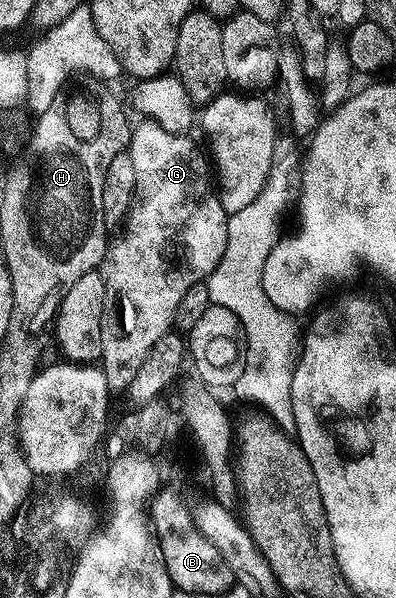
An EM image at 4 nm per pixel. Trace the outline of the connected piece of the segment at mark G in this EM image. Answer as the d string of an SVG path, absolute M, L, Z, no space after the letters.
M150 119L139 121L132 130L127 150L131 163L135 163L135 200L123 225L125 234L114 245L112 242L108 246L103 262L105 320L100 364L113 387L128 387L131 384L142 357L146 357L167 337L169 328L174 328L183 295L187 295L187 290L195 287L195 283L209 278L219 259L223 259L223 251L227 247L229 214L225 213L223 203L215 192L206 154L201 154L193 146L192 136L168 133Z

